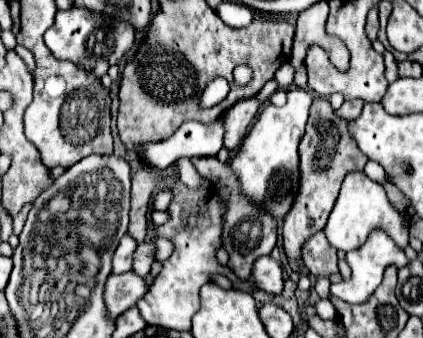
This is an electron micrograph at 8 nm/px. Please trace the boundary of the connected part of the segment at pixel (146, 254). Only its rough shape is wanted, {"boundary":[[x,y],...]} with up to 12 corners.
{"boundary":[[138,243],[132,271],[144,277],[154,261],[154,243]]}

